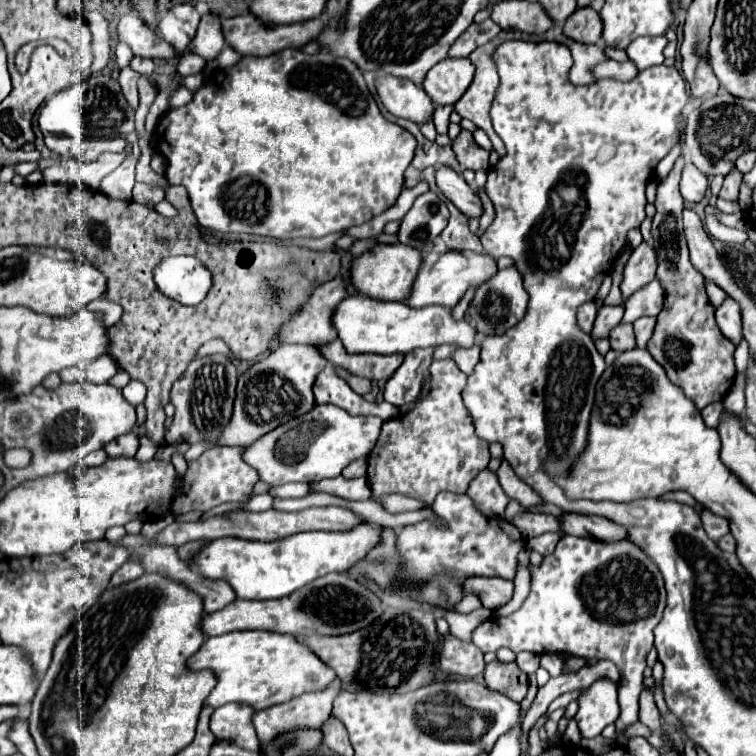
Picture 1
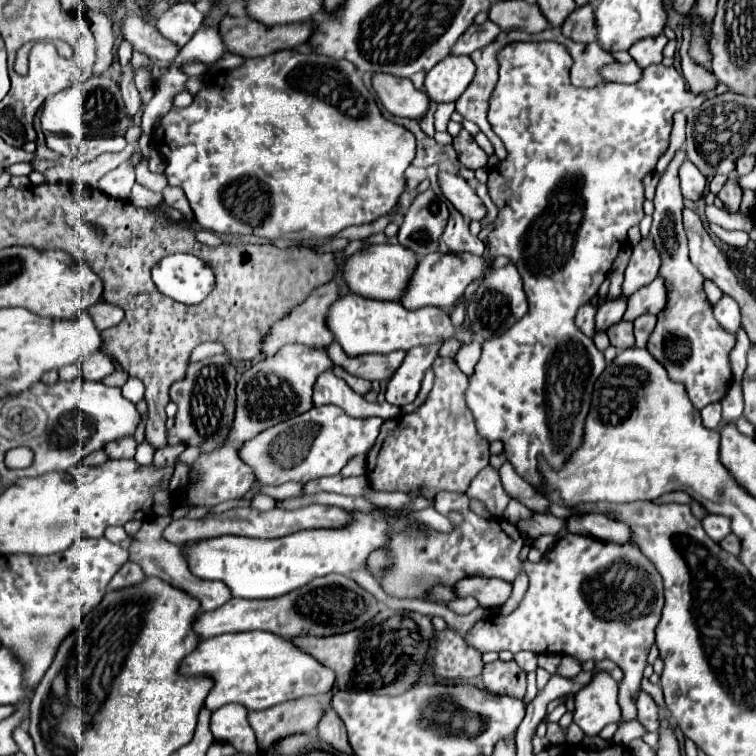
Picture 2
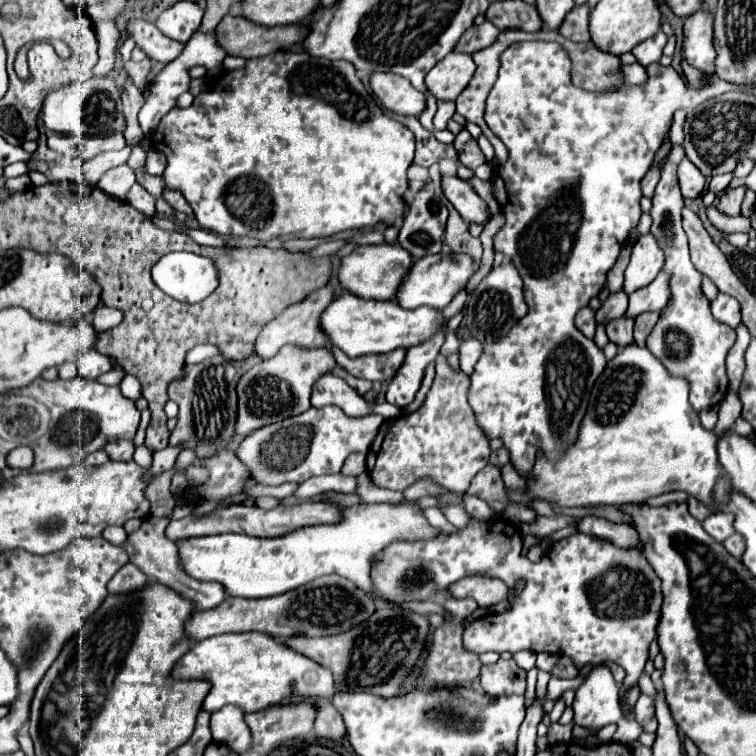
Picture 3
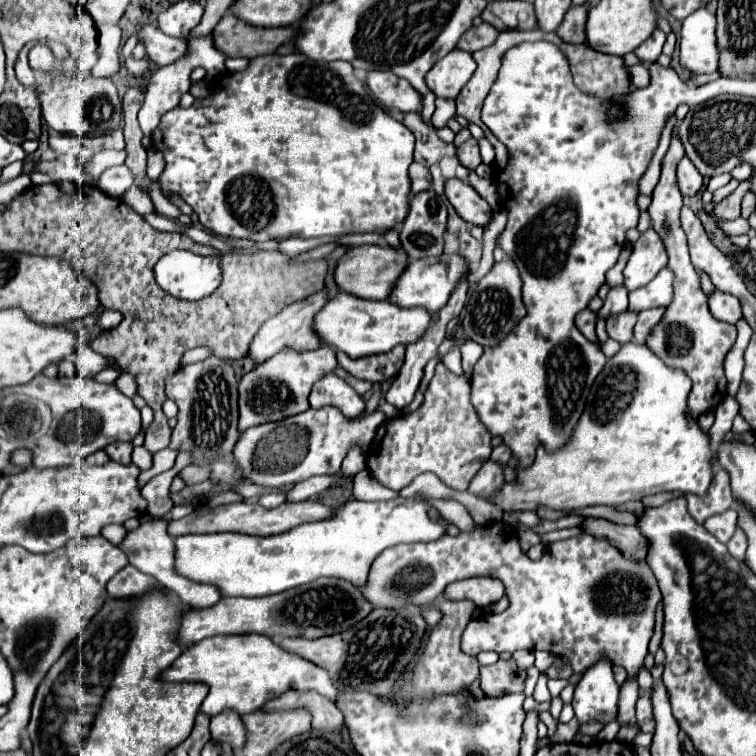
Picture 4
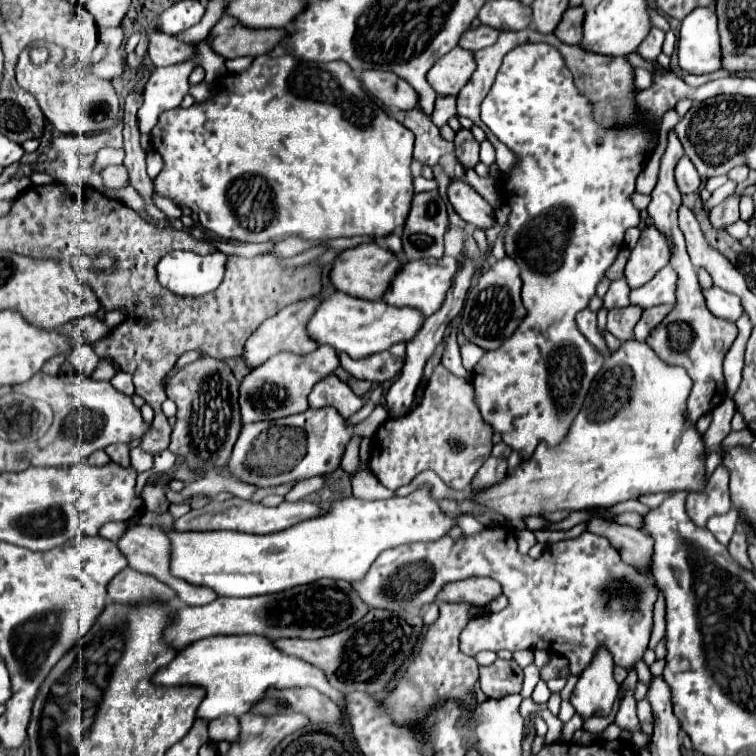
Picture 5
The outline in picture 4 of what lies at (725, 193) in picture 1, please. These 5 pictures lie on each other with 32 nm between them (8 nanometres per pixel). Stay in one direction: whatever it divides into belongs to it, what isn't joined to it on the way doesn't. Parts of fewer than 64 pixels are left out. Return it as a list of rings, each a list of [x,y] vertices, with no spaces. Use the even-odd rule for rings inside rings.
[[[748,180],[740,182],[738,188],[736,188],[728,198],[724,198],[720,204],[714,206],[712,214],[714,214],[716,222],[722,222],[722,220],[730,222],[730,220],[736,220],[736,218],[740,216],[740,200],[742,200],[742,196],[746,194],[746,190],[750,190],[750,187],[751,184]]]

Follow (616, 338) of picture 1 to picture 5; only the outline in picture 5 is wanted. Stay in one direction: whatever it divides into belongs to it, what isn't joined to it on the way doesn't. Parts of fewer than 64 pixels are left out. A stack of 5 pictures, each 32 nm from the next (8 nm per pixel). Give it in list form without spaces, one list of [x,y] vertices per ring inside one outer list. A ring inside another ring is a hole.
[[[628,304],[628,308],[612,308],[608,312],[608,330],[618,338],[618,340],[630,340],[636,322],[640,320],[644,308],[636,308],[634,304]]]

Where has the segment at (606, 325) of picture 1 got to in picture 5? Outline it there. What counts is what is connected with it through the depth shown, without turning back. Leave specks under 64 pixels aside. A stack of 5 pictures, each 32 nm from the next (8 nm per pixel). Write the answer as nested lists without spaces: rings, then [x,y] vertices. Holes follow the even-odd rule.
[[[626,278],[612,280],[610,288],[608,288],[606,296],[604,296],[604,306],[608,310],[612,310],[612,308],[624,308],[626,304],[630,304],[628,296],[630,296],[630,286],[628,286]]]

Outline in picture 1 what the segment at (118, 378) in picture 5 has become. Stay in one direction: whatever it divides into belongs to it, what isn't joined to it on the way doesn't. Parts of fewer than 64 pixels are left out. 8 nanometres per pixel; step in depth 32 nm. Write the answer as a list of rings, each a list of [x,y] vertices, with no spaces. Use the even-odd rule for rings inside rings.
[[[130,380],[130,384],[122,388],[122,394],[124,394],[124,398],[126,398],[130,404],[138,406],[138,404],[142,404],[144,398],[146,398],[146,388],[144,388],[144,384],[138,382],[138,380]]]

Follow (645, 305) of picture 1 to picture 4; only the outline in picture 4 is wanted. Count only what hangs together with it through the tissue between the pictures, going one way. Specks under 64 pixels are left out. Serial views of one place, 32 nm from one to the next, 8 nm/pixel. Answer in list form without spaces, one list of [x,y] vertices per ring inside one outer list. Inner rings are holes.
[[[662,268],[648,286],[642,286],[638,290],[630,292],[630,308],[636,312],[668,306],[672,302],[672,282],[674,272],[670,268]]]

